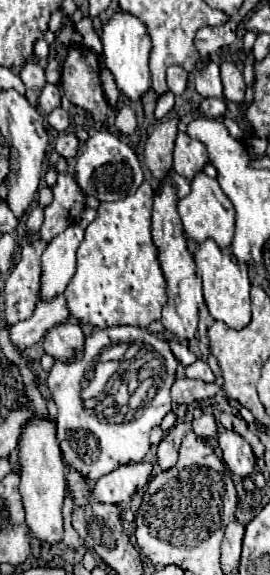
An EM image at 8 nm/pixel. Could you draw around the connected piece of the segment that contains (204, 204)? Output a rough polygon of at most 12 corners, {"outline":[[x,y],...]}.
{"outline":[[202,171],[178,201],[186,237],[232,243],[234,207]]}

